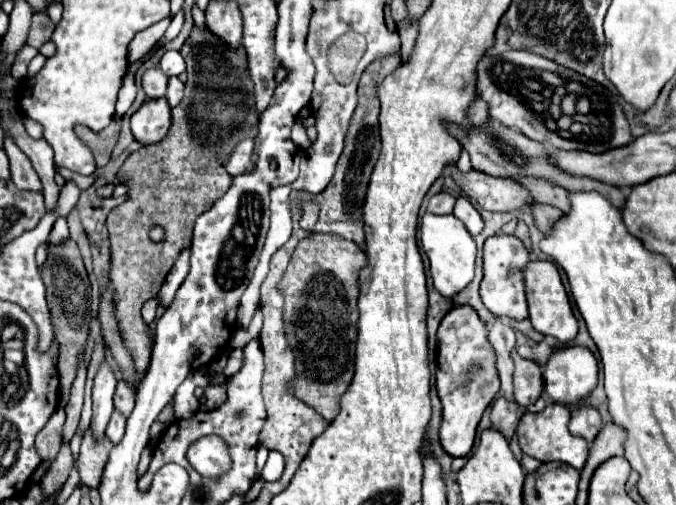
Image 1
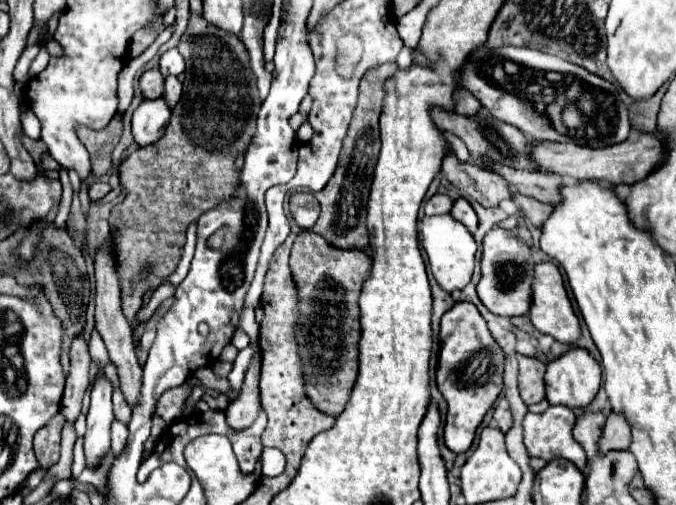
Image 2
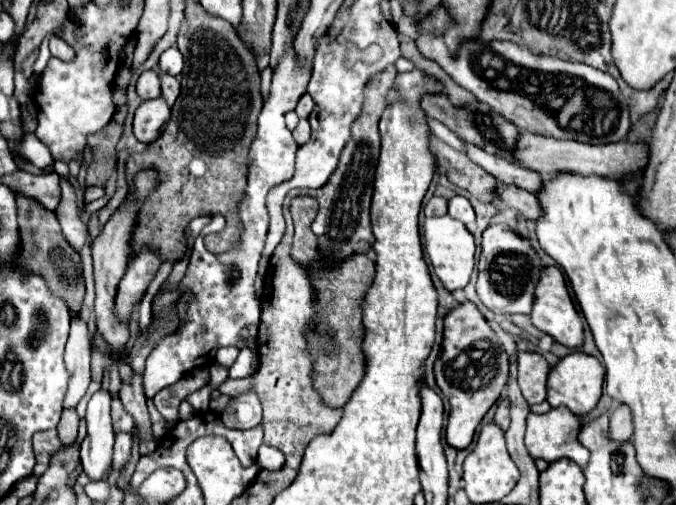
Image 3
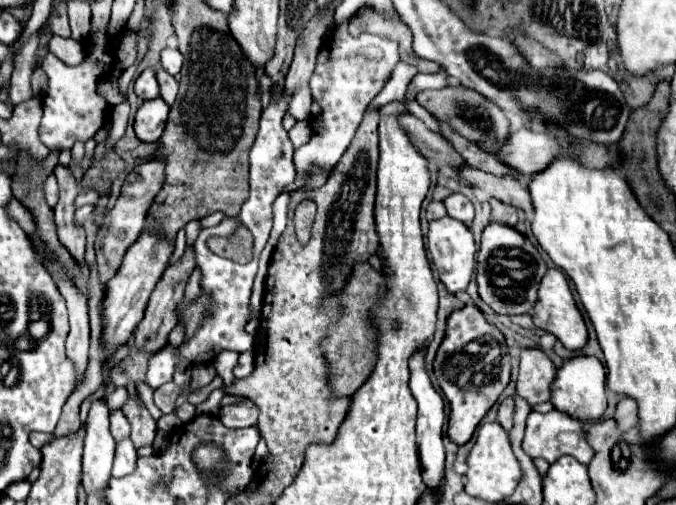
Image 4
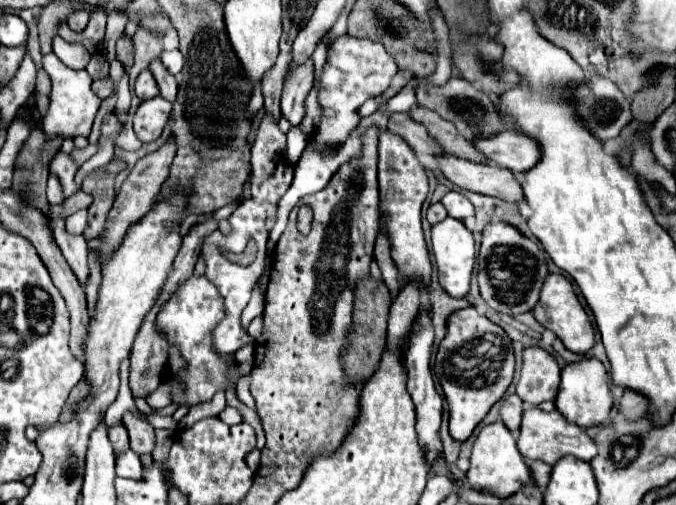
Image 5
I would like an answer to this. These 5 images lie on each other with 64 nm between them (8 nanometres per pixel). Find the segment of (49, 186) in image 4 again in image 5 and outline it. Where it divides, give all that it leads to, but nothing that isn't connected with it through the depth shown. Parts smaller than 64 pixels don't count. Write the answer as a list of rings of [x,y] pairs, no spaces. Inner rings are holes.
[[[56,176],[48,178],[46,194],[48,194],[48,202],[50,204],[62,204],[64,202],[64,192],[62,192],[62,186],[60,186],[60,182],[58,182]]]

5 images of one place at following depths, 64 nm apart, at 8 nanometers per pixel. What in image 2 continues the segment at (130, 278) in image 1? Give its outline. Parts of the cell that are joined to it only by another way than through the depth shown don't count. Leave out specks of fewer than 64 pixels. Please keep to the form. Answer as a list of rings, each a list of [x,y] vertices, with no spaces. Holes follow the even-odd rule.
[[[192,12],[178,50],[186,60],[184,92],[172,108],[164,136],[132,152],[118,168],[126,198],[114,206],[110,226],[114,226],[122,312],[130,324],[134,324],[134,316],[142,306],[142,294],[148,288],[158,288],[176,270],[188,224],[228,200],[238,188],[236,158],[250,146],[262,106],[248,52],[236,34],[224,34],[204,16]],[[144,266],[152,268],[146,280],[140,278]]]

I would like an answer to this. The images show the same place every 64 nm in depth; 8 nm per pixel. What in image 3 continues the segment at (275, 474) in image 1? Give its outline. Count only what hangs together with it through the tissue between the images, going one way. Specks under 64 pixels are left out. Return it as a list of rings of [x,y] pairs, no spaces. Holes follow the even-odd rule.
[[[262,446],[258,450],[258,466],[260,468],[266,468],[266,470],[278,470],[282,464],[284,464],[284,454],[276,448],[270,448],[270,446]]]

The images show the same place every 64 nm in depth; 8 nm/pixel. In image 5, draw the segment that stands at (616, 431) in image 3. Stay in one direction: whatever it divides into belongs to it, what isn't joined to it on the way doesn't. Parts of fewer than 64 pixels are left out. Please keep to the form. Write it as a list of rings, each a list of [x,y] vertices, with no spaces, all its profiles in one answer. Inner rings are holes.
[[[624,390],[624,396],[620,400],[620,412],[628,418],[628,420],[638,420],[648,412],[648,402],[646,396],[634,390]]]

